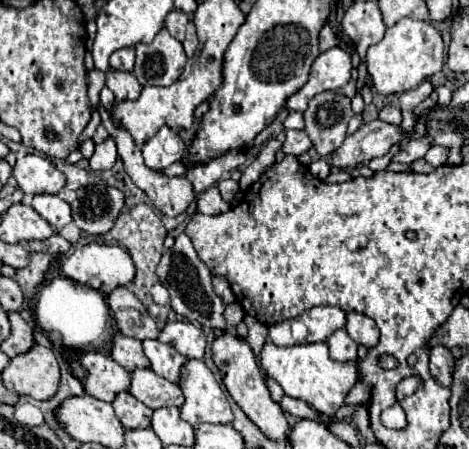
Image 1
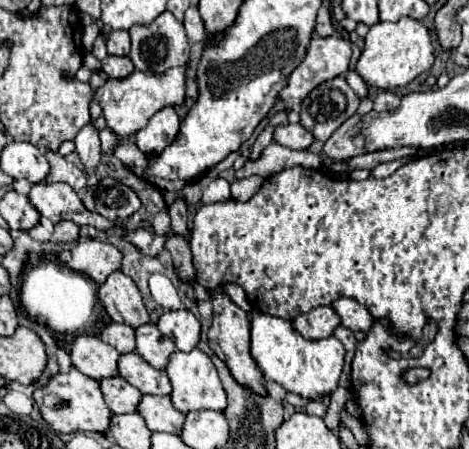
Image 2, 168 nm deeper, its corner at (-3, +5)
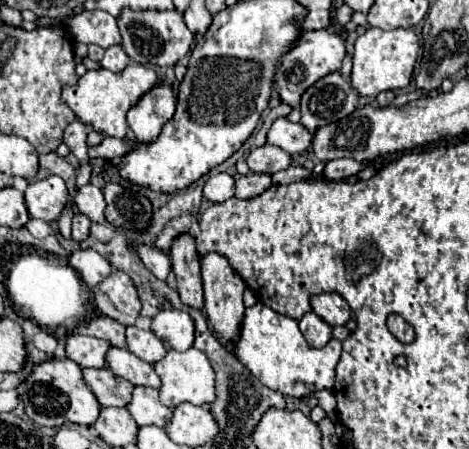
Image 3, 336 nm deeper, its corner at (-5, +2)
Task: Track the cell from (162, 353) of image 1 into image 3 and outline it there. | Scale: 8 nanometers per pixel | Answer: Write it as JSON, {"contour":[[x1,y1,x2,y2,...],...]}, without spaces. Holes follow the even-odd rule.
{"contour":[[127,326,125,336,127,336,127,350,149,364,155,364,167,352,167,348,161,344,161,340,157,340,157,336,153,336,151,330,139,330,137,326]]}

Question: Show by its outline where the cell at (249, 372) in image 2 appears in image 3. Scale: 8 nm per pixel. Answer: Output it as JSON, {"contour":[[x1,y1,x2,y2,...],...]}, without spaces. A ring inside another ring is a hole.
{"contour":[[207,252,201,258,201,278,203,278,203,292,205,292,205,314,207,314,209,322,213,324,213,330,219,332,221,338,225,338,229,342,229,340,233,340,233,332,237,332,237,324,241,324,241,320,243,320,245,282,231,268,229,260,217,252]]}

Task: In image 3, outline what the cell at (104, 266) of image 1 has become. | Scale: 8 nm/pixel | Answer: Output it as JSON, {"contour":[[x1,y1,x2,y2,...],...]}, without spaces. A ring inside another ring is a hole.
{"contour":[[91,248,73,252,69,258,69,264,71,264,71,268,75,268,79,272,79,276,83,278,83,282,89,288,101,284,113,272,111,264]]}

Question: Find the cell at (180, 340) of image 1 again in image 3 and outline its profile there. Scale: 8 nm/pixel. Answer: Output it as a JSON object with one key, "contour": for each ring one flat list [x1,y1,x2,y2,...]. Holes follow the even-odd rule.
{"contour":[[165,308,159,310,151,320,151,332,173,350,187,350,193,346,195,326,187,312]]}

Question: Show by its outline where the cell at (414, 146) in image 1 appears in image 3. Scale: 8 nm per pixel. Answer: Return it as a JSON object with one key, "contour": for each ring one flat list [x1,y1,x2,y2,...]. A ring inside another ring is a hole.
{"contour":[[341,158,341,160,329,160,323,168,323,178,327,180,345,180,349,176,359,174,359,170,365,168,365,162]]}

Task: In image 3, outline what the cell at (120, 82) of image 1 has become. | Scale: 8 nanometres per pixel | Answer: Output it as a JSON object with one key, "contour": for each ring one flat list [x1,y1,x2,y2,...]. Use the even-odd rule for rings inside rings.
{"contour":[[115,44,115,46,109,46,107,50,105,50,105,56,103,56,103,60,101,60,101,66,103,68,109,68,111,72,121,72,121,70,125,70,125,66,129,64,131,60,129,60,129,56,125,54,125,50,119,46,119,44]]}

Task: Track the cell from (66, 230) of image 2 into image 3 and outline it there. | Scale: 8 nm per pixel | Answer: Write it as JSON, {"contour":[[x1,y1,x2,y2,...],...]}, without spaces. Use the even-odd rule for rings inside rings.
{"contour":[[75,214,73,216,73,224,71,224,71,238,75,242,83,242,89,236,89,228,91,228,91,220,85,214]]}

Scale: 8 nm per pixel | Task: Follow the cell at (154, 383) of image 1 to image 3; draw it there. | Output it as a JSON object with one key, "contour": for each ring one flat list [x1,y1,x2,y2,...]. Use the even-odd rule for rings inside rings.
{"contour":[[111,346,105,354,105,360,107,360,107,366,113,374,129,380,135,386,153,386,153,388,161,386,161,380,157,380,157,374,153,372,153,366,143,362,141,358,133,356,125,348]]}

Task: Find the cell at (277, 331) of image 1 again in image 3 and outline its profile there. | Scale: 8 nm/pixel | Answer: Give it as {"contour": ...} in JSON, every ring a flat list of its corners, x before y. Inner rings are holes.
{"contour":[[307,312,301,322,299,322,299,328,307,340,307,344,311,348,323,348,329,340,331,340,331,326,325,324,317,314,313,312]]}

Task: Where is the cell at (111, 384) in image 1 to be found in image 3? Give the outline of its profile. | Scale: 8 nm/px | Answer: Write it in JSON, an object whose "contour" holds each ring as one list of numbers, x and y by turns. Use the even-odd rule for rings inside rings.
{"contour":[[69,334,65,344,67,358,77,362,81,368,103,368,107,350,109,350,107,340,83,334]]}

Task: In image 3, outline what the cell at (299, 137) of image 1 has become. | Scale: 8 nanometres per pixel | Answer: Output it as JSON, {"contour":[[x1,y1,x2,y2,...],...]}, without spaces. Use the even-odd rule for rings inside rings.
{"contour":[[277,118,267,132,267,142,279,146,287,154,301,154,309,148,311,134,303,124,293,124,287,118]]}

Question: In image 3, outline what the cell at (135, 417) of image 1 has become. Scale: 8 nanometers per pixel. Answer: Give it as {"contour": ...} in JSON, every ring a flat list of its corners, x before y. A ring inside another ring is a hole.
{"contour":[[83,368,83,380,101,406,127,406,133,384,113,376,109,368]]}

